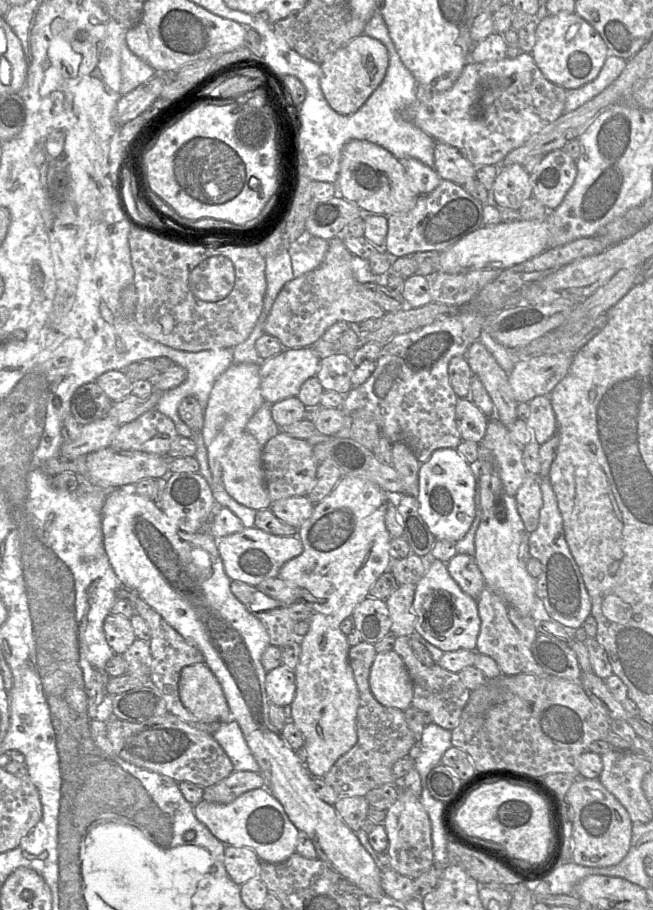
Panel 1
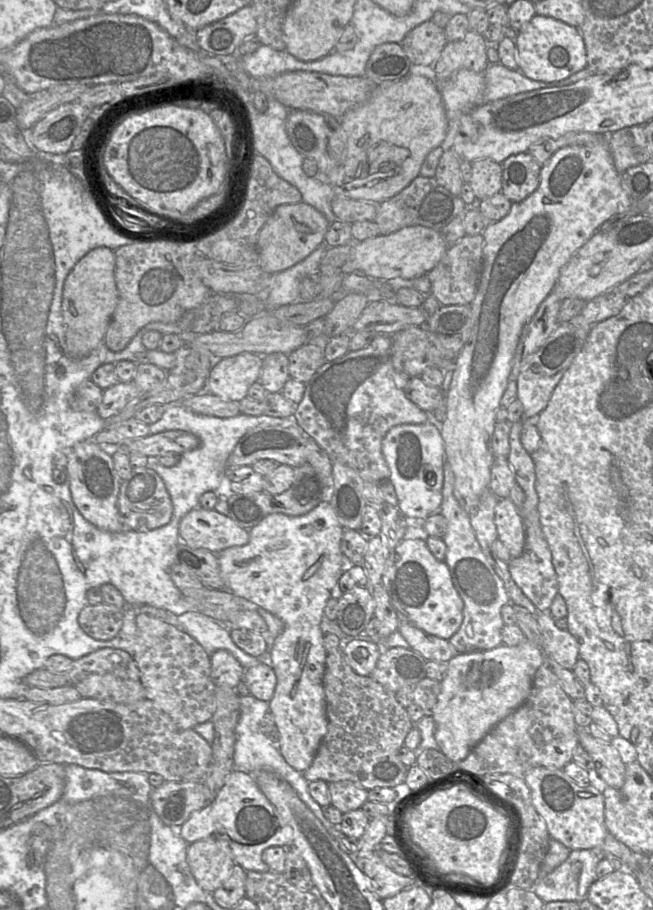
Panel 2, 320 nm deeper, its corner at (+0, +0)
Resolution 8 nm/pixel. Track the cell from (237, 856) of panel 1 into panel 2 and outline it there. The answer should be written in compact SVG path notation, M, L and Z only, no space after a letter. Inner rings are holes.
M220 836L189 843L187 862L198 885L210 893L224 884L236 864L229 842Z

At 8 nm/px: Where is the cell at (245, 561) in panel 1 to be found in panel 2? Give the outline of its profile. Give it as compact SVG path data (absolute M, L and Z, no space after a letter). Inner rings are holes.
M201 506L189 511L179 524L180 539L192 548L203 548L213 553L219 553L222 550L242 546L249 541L249 531L240 527L227 515L223 515L216 510L207 510Z

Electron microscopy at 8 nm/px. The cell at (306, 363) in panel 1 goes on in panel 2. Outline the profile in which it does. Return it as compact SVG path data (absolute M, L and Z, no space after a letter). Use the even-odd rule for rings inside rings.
M244 352L214 360L206 391L226 400L240 401L249 387L259 380L262 355Z

